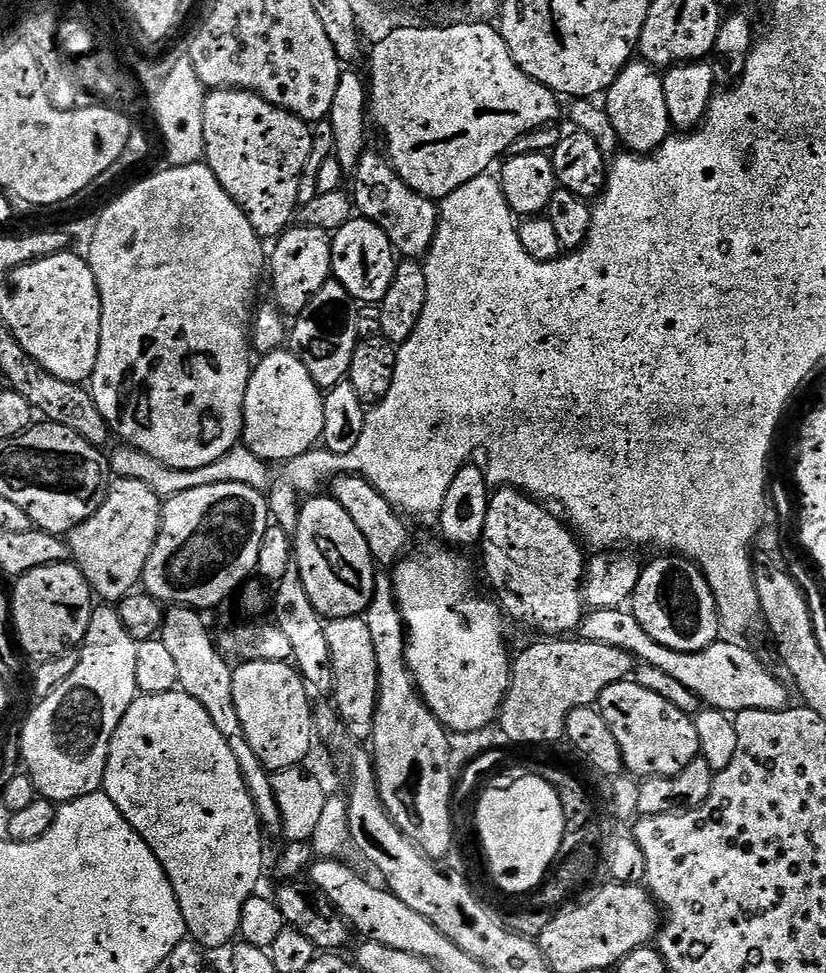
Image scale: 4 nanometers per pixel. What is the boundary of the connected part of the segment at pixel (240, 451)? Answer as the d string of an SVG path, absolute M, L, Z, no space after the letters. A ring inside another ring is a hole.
M121 443L119 447L110 452L113 473L121 480L145 480L162 498L177 496L186 490L198 490L198 486L214 486L218 482L249 484L251 488L261 490L267 489L270 484L269 465L252 453L252 449L247 446L234 447L226 454L222 454L218 462L210 462L210 466L198 466L198 470L174 470L158 462L158 458L150 458L150 454L130 444Z

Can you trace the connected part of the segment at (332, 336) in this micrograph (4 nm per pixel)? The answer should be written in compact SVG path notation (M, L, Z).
M330 278L322 286L322 290L318 290L318 294L314 294L310 302L306 302L306 306L291 325L291 343L296 343L295 347L301 353L308 352L308 369L321 390L330 389L345 380L350 370L350 362L354 362L354 350L362 338L362 328L359 323L354 322L352 307L354 301L346 286L339 284L335 278Z

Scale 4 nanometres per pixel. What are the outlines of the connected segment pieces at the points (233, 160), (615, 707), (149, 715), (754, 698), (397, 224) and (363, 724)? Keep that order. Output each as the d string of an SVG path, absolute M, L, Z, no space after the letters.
M244 88L211 89L204 98L204 113L208 169L222 182L222 190L238 202L261 238L283 236L298 212L298 182L312 149L309 121Z
M631 679L619 680L607 688L600 695L598 710L618 738L625 769L629 773L632 771L636 778L673 776L686 770L686 766L700 754L695 719L662 698L662 694L656 694Z
M182 690L137 695L136 701L130 706L130 710L126 710L126 714L110 742L102 790L108 795L110 802L114 802L114 806L118 806L118 810L126 818L126 822L130 822L130 826L134 826L134 830L143 838L146 846L150 846L150 850L154 850L154 858L158 858L158 862L166 870L166 874L174 886L178 906L182 910L187 935L195 940L201 949L224 947L227 949L237 939L242 918L242 906L246 906L248 899L259 889L256 887L259 886L260 875L264 872L264 839L266 836L258 818L256 803L252 800L248 784L242 776L238 758L234 756L234 750L228 745L228 739L220 733L218 726L214 726L210 714L204 709L202 702L198 702L193 696Z
M597 608L589 611L580 621L578 636L582 640L618 646L639 661L658 670L666 670L666 674L678 678L678 682L700 697L709 708L735 714L746 710L778 710L790 704L787 686L750 649L740 644L731 644L727 638L721 638L697 652L668 649L650 638L650 634L642 630L638 618L634 618L631 611L624 608Z
M372 150L365 151L359 164L356 165L354 173L354 179L356 179L355 207L363 219L379 224L380 229L387 234L393 248L401 257L427 257L436 237L437 201L431 200L429 196L423 196L420 192L415 192L398 175L391 163L383 155L380 156L375 156Z
M364 616L334 618L324 625L326 642L330 645L332 662L332 689L334 707L342 721L345 733L356 739L356 742L371 741L374 730L374 718L378 706L378 654L374 652L374 637Z

